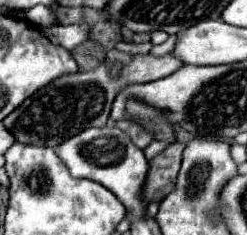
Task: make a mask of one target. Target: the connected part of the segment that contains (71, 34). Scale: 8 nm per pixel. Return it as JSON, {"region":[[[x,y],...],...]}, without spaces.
{"region":[[[51,25],[51,27],[39,27],[43,35],[53,45],[63,45],[65,49],[73,49],[89,39],[89,25]]]}

